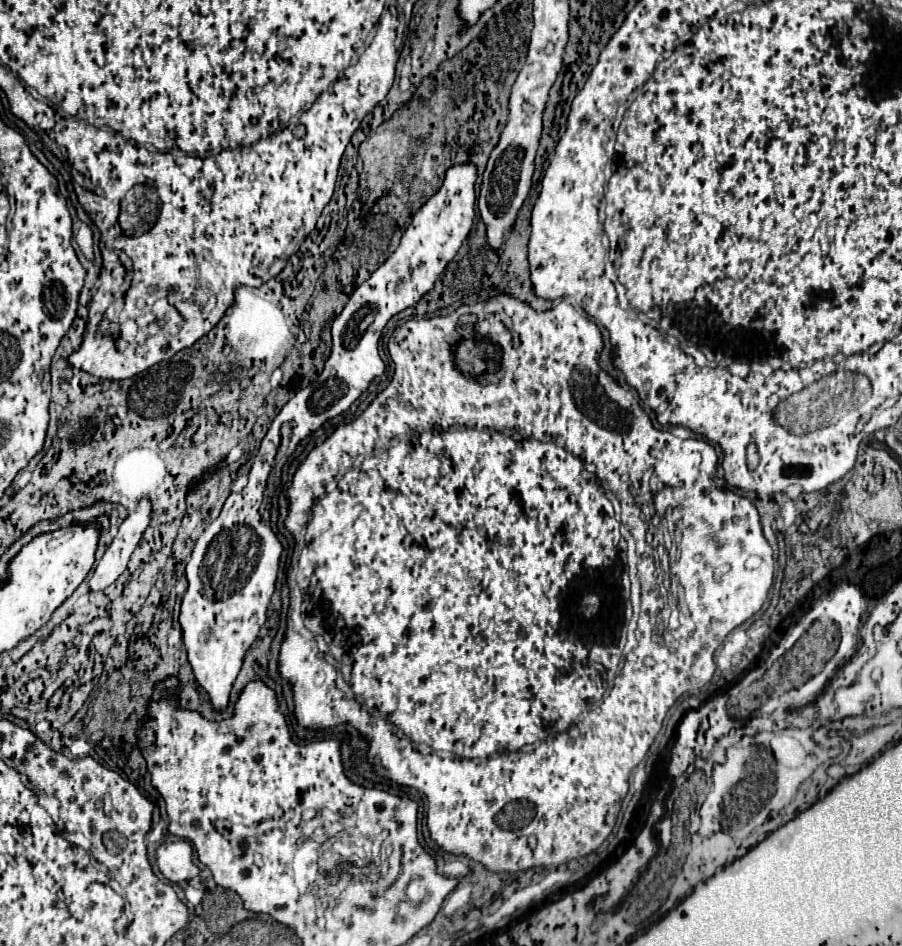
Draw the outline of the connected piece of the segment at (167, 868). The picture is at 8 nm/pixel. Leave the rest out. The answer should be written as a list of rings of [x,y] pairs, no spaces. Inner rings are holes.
[[[188,840],[164,842],[156,850],[156,862],[160,872],[170,882],[186,882],[198,876],[198,866],[192,862],[192,844]]]

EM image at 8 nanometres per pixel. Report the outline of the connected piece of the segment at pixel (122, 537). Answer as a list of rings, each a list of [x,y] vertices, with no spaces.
[[[144,498],[144,500],[140,500],[138,508],[132,514],[128,514],[128,518],[122,522],[114,542],[106,548],[102,560],[98,562],[94,576],[90,578],[90,590],[96,592],[96,590],[108,588],[126,570],[130,554],[134,552],[136,544],[142,538],[142,532],[150,524],[150,512],[152,512],[150,502]]]

